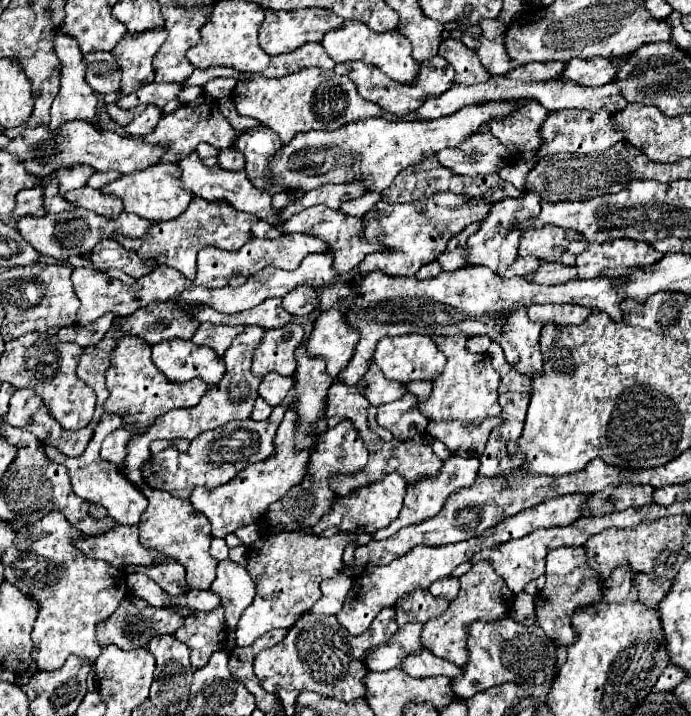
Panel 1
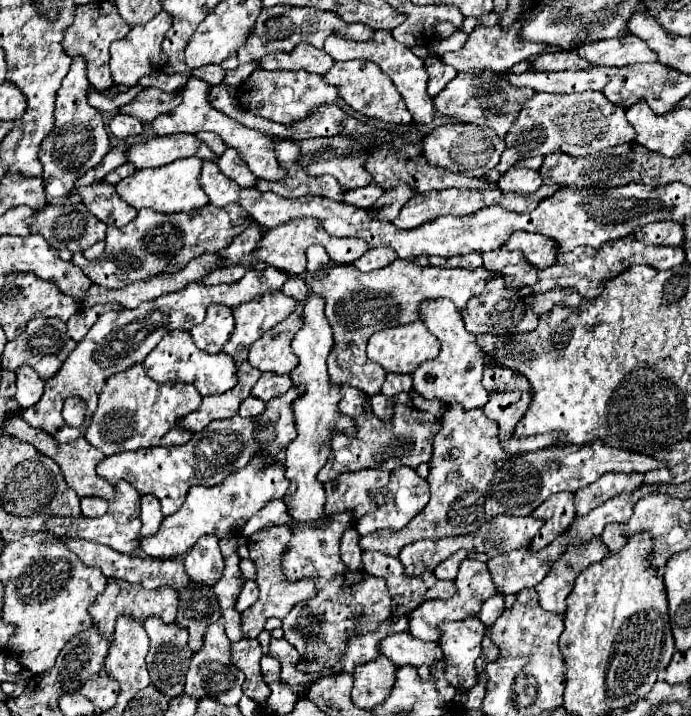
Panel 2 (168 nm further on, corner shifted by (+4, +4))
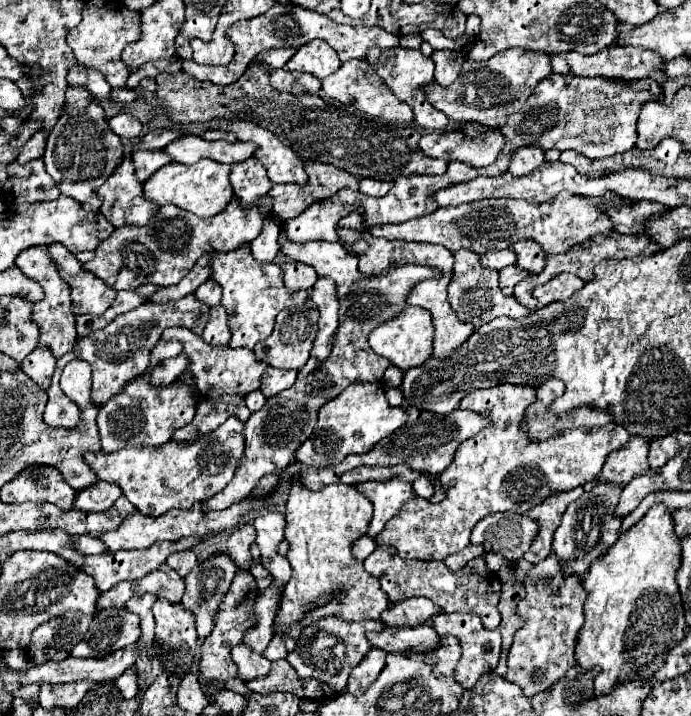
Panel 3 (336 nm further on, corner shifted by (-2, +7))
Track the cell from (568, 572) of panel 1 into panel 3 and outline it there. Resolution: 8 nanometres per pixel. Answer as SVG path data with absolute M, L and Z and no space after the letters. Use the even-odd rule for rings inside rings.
M599 483L591 491L585 491L581 499L577 499L567 507L565 513L575 513L575 515L565 515L561 529L555 533L555 541L553 541L555 555L561 557L565 563L563 565L565 575L577 575L577 577L585 575L589 571L591 561L601 557L617 541L621 533L621 519L617 519L613 513L621 491L623 487L617 483Z

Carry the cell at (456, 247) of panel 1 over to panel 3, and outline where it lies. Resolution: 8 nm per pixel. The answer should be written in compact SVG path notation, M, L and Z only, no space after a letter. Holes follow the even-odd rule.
M461 249L461 251L455 251L453 257L455 257L455 273L453 273L453 279L447 287L447 293L449 293L447 299L461 321L473 323L475 327L481 327L501 315L507 315L511 319L521 319L521 317L533 313L533 311L525 309L523 305L519 305L513 297L505 297L501 293L499 281L497 281L497 271L481 267L479 257L473 251Z

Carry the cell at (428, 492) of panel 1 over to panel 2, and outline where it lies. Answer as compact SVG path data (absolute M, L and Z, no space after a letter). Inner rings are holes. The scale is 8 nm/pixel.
M403 466L403 468L391 472L391 482L387 484L387 488L381 492L375 492L373 498L377 502L377 510L363 516L357 522L357 532L361 536L373 534L375 530L401 530L405 524L409 524L409 520L415 518L415 514L419 514L425 508L425 504L429 502L429 482L425 478L421 478L409 466Z

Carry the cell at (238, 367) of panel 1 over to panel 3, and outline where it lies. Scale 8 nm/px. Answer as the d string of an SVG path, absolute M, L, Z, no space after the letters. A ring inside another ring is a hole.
M241 245L235 251L229 253L215 253L211 255L211 279L221 285L223 299L221 305L225 307L229 315L229 329L231 329L231 341L229 347L249 347L253 349L255 343L269 337L275 325L275 317L281 309L287 307L299 307L307 299L307 291L287 291L283 285L283 271L279 265L273 263L259 263L251 255L251 249L247 245Z

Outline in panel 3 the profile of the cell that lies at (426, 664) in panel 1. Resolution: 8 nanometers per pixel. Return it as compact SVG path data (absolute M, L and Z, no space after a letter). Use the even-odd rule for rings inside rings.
M417 625L417 627L385 627L385 631L371 633L369 643L383 651L423 651L439 641L439 635L433 631L431 625Z

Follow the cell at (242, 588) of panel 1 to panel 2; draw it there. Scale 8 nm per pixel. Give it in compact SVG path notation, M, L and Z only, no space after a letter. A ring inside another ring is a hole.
M243 580L239 598L235 600L235 610L237 610L237 612L247 610L247 608L257 600L257 594L259 594L259 588L255 586L255 580Z

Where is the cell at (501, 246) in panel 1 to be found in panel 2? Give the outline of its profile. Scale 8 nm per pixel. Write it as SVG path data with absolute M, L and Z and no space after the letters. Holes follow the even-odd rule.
M509 168L501 178L499 178L499 186L513 186L515 190L509 192L517 192L517 194L533 194L535 190L539 190L539 186L543 184L541 176L537 170L527 170L527 168Z

